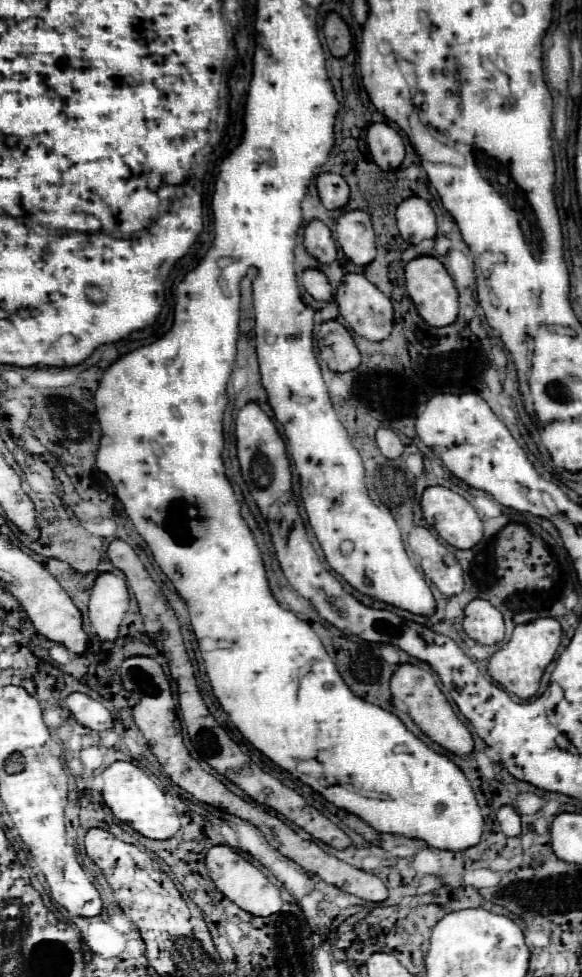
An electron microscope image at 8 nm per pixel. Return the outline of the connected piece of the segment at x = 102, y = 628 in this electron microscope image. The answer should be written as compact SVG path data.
M111 572L99 574L89 600L93 632L103 640L115 640L125 610L129 610L129 590L125 580Z

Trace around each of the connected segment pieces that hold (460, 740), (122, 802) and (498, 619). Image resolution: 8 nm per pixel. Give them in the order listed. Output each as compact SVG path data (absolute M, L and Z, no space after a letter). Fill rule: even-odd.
M399 664L397 670L391 676L391 694L405 702L407 712L411 714L413 722L431 738L435 740L439 746L447 748L453 754L459 756L467 756L473 752L473 738L471 732L467 730L467 726L457 718L457 714L453 712L451 704L447 702L447 698L443 696L443 692L439 690L435 678L431 672L415 666L415 664Z
M113 762L103 770L103 800L121 822L129 824L133 830L147 838L167 840L179 830L179 816L173 806L167 804L165 792L145 774L143 768L133 762Z
M475 598L465 608L463 630L479 644L497 644L505 636L503 614L499 614L499 610L491 606L491 602Z

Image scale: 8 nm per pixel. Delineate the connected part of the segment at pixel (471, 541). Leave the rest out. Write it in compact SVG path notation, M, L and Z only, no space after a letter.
M443 486L427 488L421 498L421 510L423 510L427 524L433 526L439 532L439 536L455 548L463 548L463 550L473 548L483 536L483 522L479 514L475 512L475 508L463 496L459 496L457 492L449 488L443 488Z

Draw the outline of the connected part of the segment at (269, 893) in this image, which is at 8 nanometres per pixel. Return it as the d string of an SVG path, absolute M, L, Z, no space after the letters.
M213 846L207 852L207 868L211 872L211 878L215 886L239 908L247 910L249 914L255 916L271 916L281 910L281 894L279 888L269 882L269 878L251 862L247 862L243 856L239 856L231 846Z

